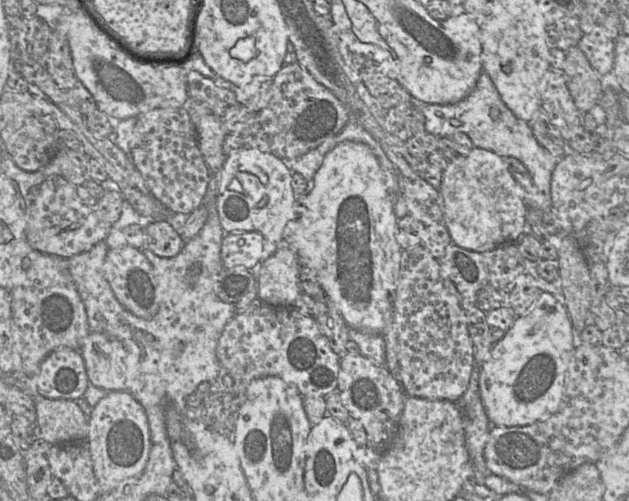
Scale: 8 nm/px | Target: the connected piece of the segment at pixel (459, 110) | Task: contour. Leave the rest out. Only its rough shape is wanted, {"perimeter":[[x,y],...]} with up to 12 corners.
{"perimeter":[[486,72],[454,104],[421,104],[425,130],[457,132],[530,172],[527,209],[552,205],[558,162]]}

